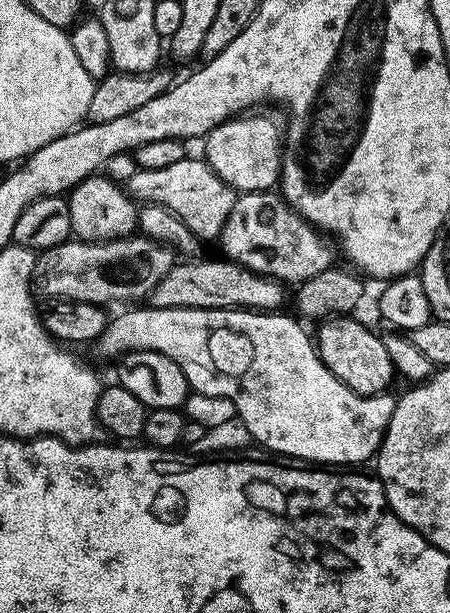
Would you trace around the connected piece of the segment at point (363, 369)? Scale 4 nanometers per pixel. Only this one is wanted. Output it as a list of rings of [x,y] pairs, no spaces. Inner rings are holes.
[[[331,317],[321,320],[317,324],[316,350],[324,365],[348,389],[358,395],[380,395],[387,390],[386,387],[393,379],[396,372],[388,352],[382,344],[382,335],[373,335],[362,323],[357,323],[354,317]]]

